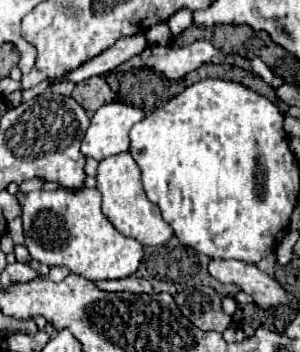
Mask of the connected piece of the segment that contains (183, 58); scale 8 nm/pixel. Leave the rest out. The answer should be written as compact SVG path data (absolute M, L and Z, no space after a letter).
M196 40L194 44L184 46L184 48L172 48L172 46L148 46L142 54L136 56L136 60L138 60L138 66L154 68L154 70L162 72L162 74L164 74L166 78L170 78L170 80L178 80L178 78L182 78L184 74L196 70L198 66L202 66L202 64L206 64L206 62L214 62L214 64L230 64L230 66L238 66L238 68L244 68L244 70L252 70L254 74L258 74L260 78L264 78L272 88L278 88L278 86L284 84L284 80L278 78L278 76L274 76L274 72L270 72L270 68L268 68L262 60L258 60L258 58L254 58L254 60L246 60L246 58L242 58L242 56L238 56L238 54L222 56L222 52L218 52L218 48L214 48L214 46L212 46L210 42L206 42L206 40Z

